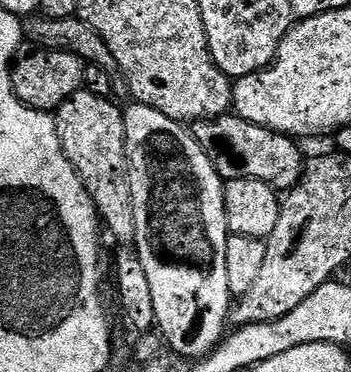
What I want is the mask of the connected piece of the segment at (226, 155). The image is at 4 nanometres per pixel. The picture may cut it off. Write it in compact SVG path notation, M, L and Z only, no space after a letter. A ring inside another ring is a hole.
M234 113L223 115L220 119L198 120L194 124L193 134L225 181L256 179L265 181L280 193L286 193L299 184L299 178L303 175L305 155L299 152L299 147L295 144L298 142L292 136L253 125Z

